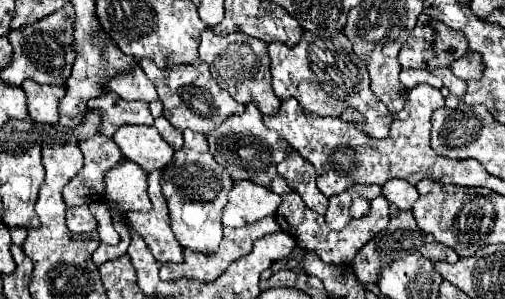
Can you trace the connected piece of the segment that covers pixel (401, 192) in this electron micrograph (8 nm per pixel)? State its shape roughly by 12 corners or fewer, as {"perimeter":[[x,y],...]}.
{"perimeter":[[403,179],[381,187],[383,197],[399,209],[411,209],[417,189]]}

